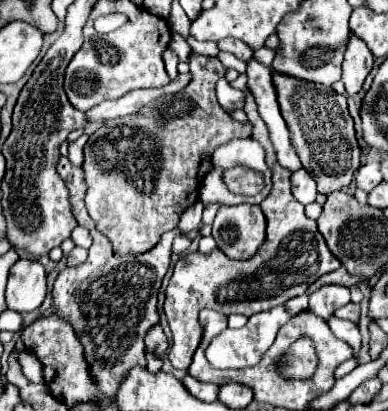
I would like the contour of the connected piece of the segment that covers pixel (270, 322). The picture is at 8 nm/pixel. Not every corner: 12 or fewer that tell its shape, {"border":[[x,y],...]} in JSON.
{"border":[[301,296],[225,328],[205,350],[213,368],[259,364],[277,330],[308,308]]}

